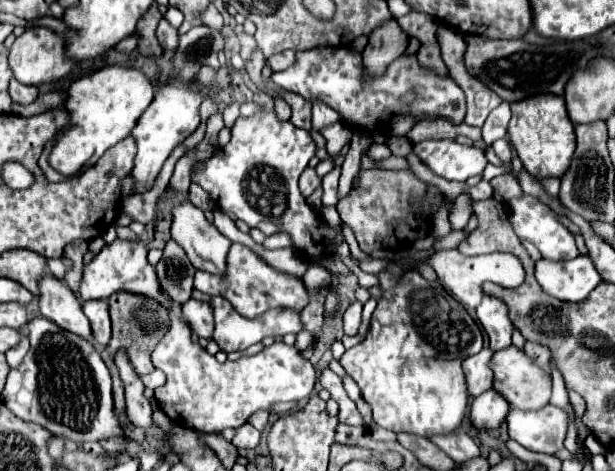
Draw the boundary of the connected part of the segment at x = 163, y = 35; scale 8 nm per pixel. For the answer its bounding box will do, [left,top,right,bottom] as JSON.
[156,20,178,52]

